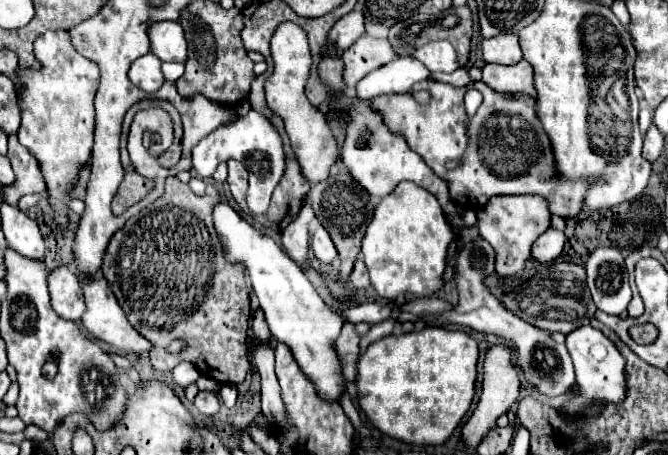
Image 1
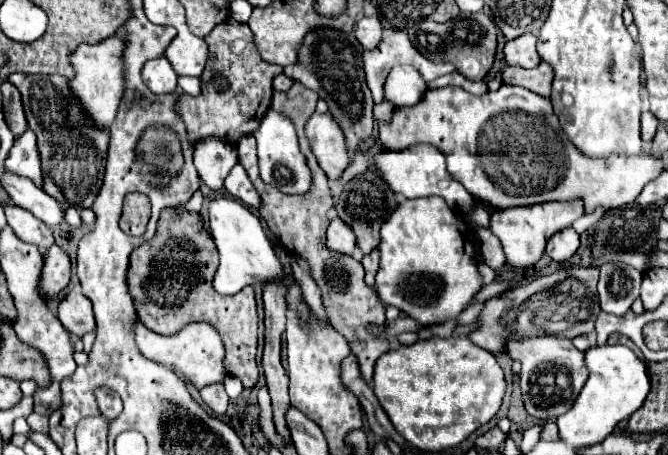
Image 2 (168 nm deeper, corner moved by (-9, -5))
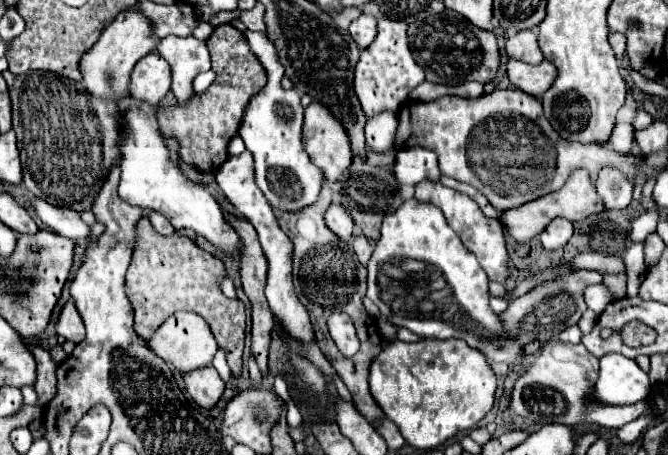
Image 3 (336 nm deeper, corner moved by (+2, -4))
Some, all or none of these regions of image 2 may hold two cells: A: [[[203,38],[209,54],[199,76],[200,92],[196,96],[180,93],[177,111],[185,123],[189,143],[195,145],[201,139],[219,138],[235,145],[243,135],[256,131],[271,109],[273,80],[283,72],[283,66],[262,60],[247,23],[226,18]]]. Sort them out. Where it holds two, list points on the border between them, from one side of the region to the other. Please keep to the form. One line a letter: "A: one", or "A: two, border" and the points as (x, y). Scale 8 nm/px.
A: one

